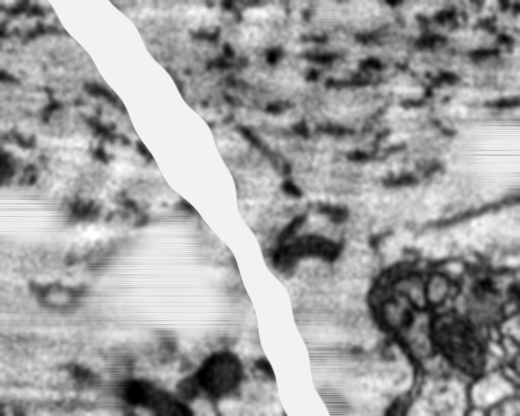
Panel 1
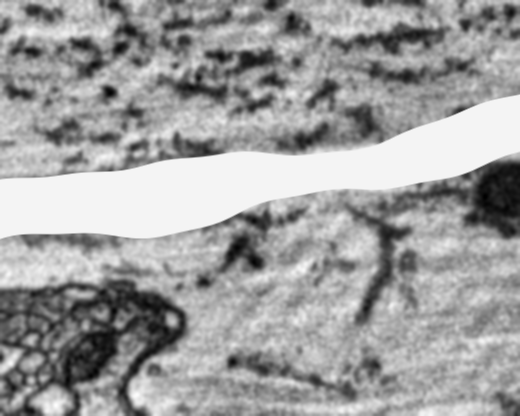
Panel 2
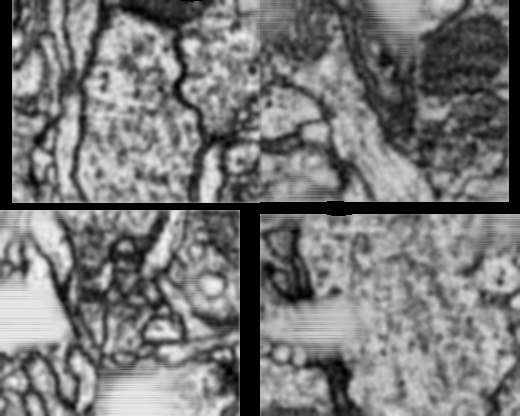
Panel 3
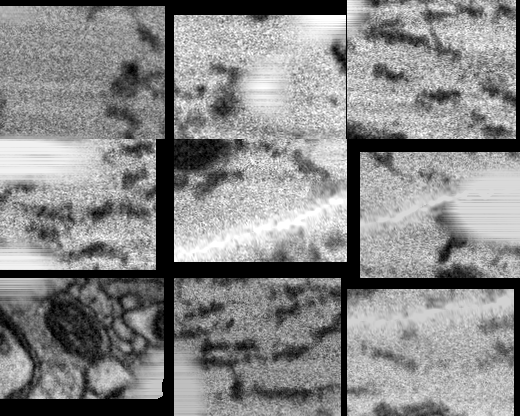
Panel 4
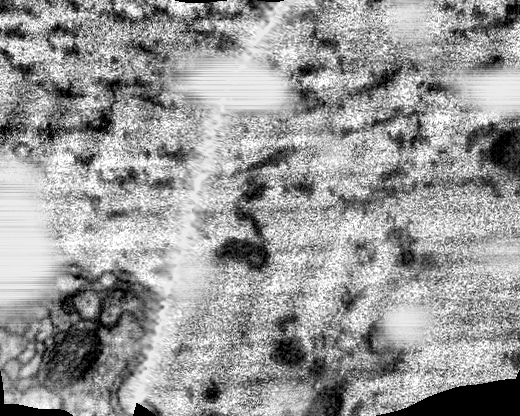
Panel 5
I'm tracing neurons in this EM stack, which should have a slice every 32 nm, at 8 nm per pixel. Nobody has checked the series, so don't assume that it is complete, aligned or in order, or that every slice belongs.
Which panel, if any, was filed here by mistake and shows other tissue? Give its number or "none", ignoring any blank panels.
3

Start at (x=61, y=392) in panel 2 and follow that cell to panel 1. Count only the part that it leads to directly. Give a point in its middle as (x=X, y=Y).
(x=490, y=389)

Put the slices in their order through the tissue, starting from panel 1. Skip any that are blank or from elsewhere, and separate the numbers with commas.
1, 5, 4, 2

